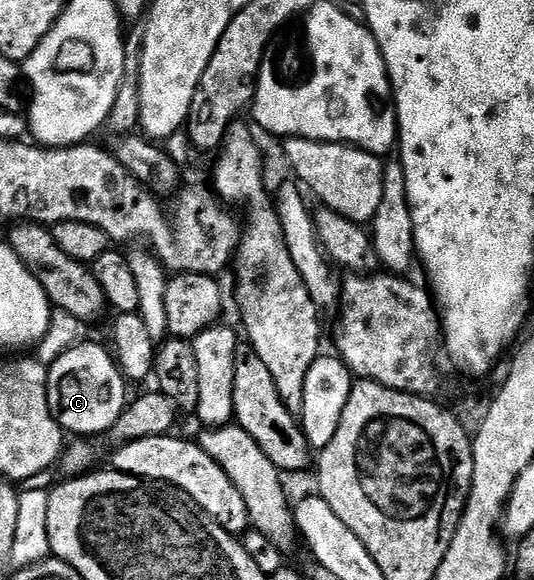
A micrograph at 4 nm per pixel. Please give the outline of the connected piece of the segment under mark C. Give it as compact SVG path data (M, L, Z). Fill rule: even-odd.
M78 344L64 351L48 366L48 403L58 426L70 435L82 439L97 438L97 433L109 434L128 404L128 382L118 368L111 350L102 345Z

